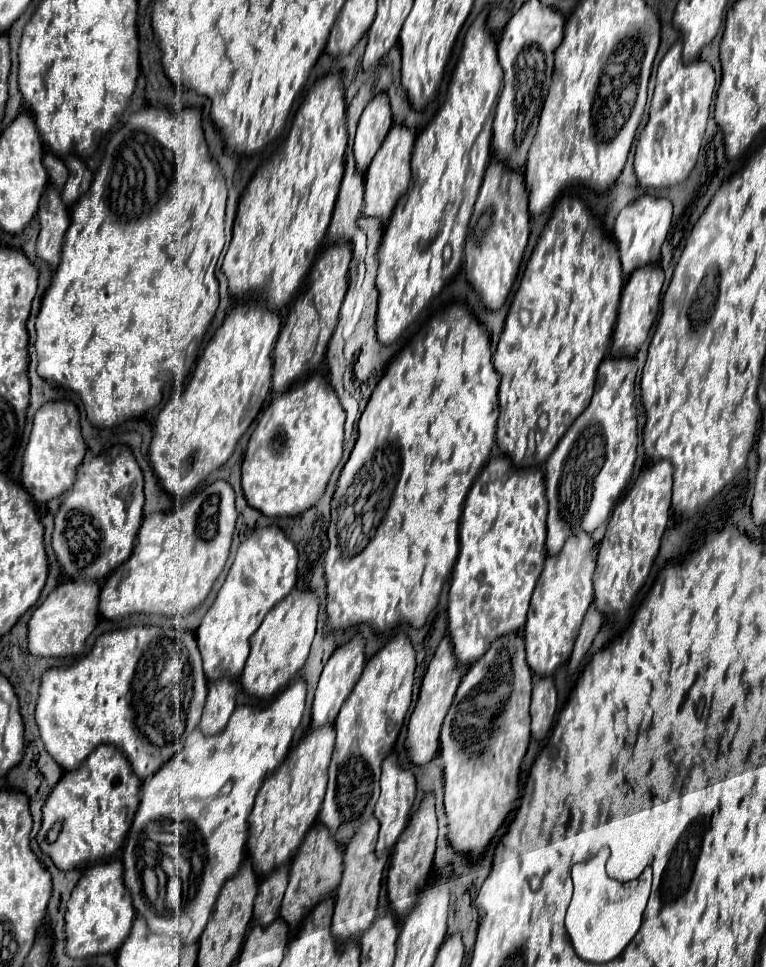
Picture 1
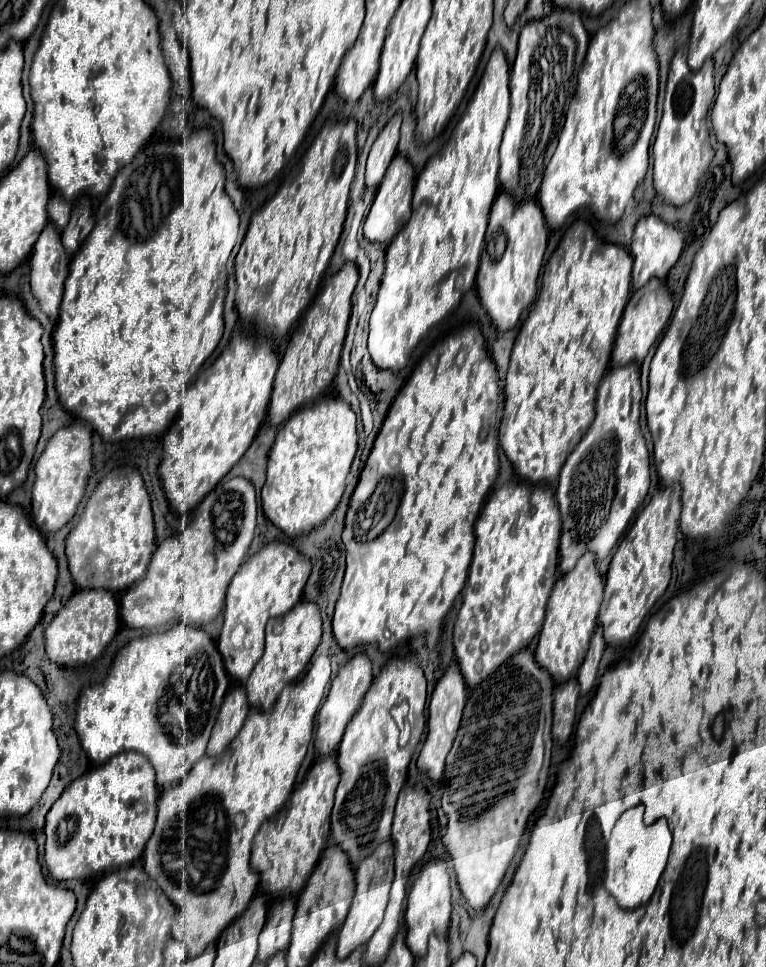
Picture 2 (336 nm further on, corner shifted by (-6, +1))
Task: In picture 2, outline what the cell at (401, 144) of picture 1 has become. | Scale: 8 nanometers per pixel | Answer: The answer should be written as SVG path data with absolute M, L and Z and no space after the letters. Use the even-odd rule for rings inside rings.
M397 154L387 168L387 174L377 190L377 196L373 200L371 212L365 220L365 238L379 244L389 244L391 238L409 222L411 218L411 198L413 198L413 186L415 186L415 170L409 164L409 160L401 154Z

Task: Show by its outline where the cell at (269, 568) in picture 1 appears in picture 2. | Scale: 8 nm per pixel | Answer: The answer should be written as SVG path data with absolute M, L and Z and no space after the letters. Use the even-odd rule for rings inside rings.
M275 540L263 546L255 556L251 556L241 566L241 570L233 576L229 590L227 590L225 624L223 624L221 638L219 638L219 652L223 654L225 668L233 678L239 678L239 680L249 678L253 666L263 654L267 620L273 616L287 614L301 600L303 586L309 578L309 572L311 572L311 564L301 552L297 552L293 546L285 542ZM237 624L243 624L247 628L247 636L245 636L241 650L235 650L229 642L229 634Z

